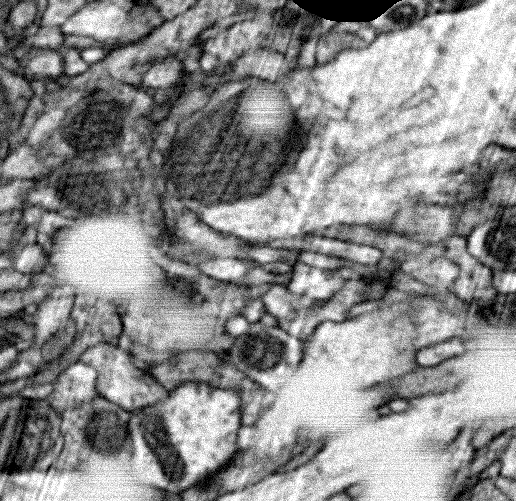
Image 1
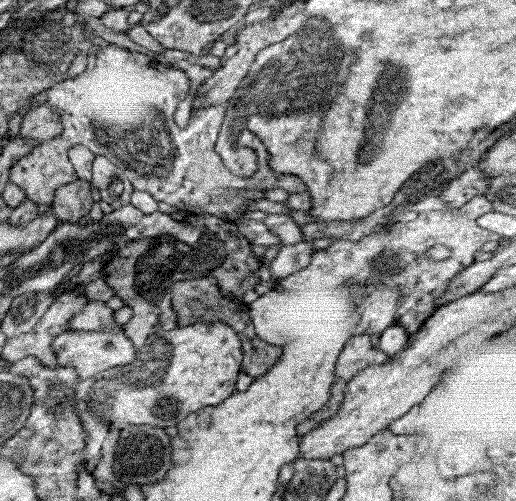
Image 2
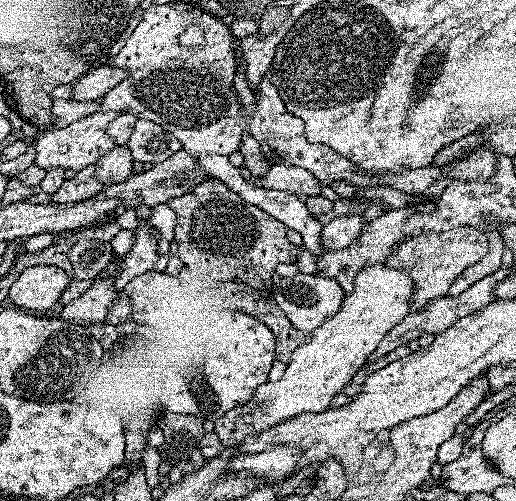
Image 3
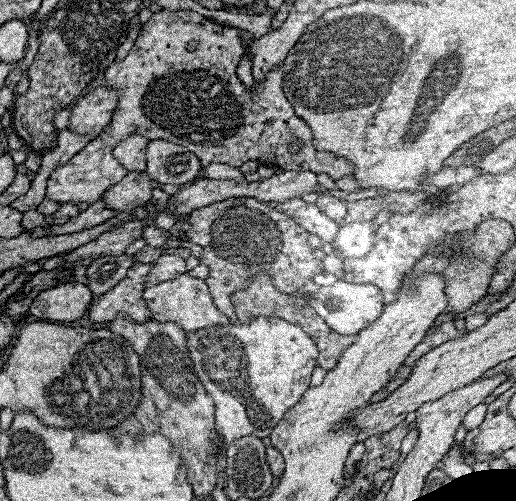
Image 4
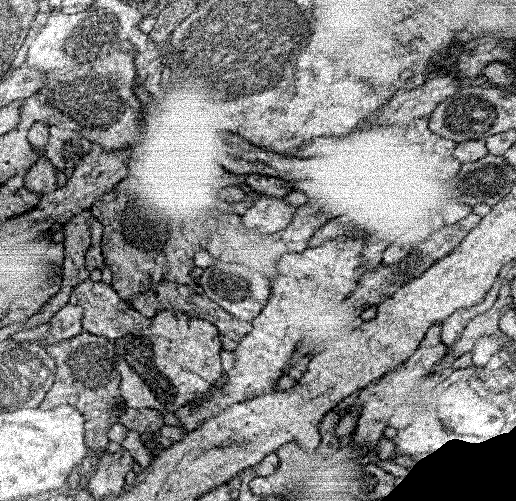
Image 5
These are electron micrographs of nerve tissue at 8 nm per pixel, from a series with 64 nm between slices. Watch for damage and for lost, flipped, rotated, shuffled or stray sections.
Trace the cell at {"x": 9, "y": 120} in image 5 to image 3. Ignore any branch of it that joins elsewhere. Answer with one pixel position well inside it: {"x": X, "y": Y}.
{"x": 66, "y": 112}

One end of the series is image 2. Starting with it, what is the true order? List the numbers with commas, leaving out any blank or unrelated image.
2, 4, 3, 5, 1

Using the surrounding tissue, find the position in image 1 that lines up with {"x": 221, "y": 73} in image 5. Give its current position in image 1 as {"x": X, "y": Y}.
{"x": 218, "y": 174}

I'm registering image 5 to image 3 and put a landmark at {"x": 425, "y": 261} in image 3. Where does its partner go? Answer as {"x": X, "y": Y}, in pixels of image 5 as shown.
{"x": 353, "y": 241}

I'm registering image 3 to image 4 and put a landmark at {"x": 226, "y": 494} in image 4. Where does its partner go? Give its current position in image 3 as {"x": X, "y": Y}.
{"x": 159, "y": 468}

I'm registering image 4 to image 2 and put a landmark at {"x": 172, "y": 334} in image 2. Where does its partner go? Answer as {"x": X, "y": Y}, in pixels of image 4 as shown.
{"x": 238, "y": 331}

